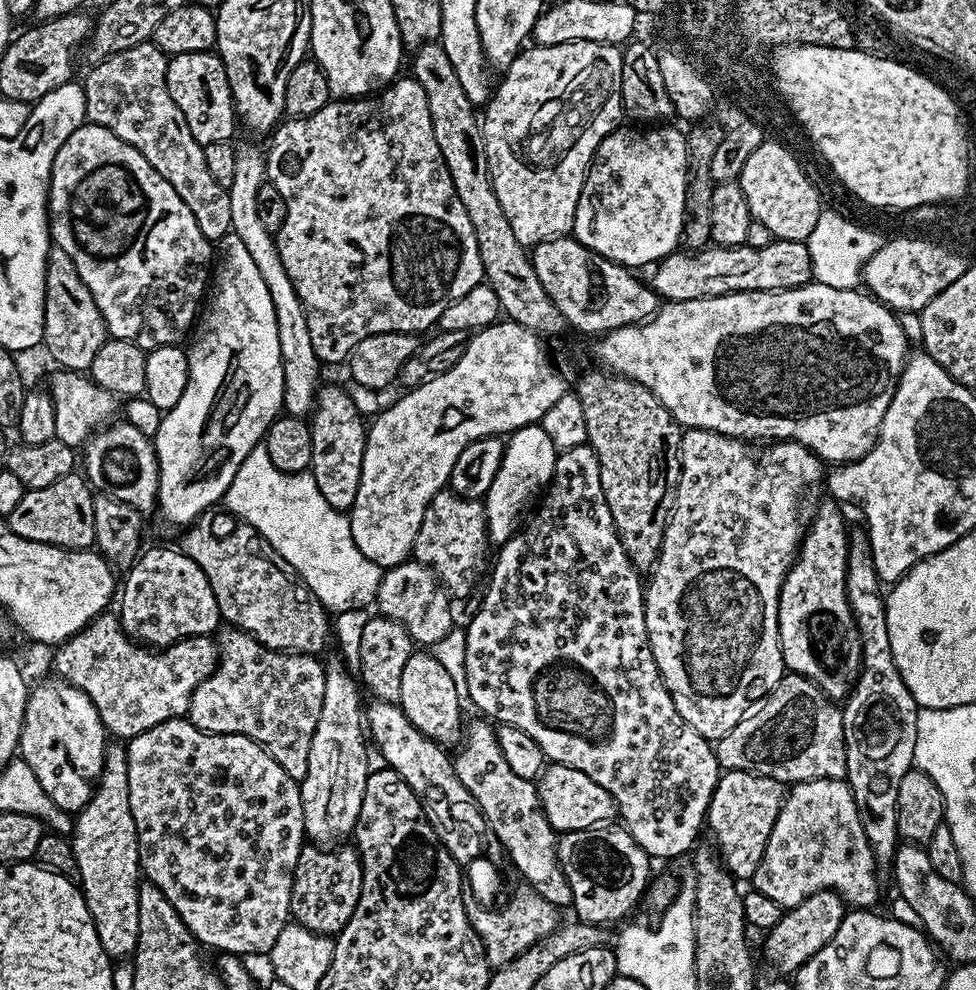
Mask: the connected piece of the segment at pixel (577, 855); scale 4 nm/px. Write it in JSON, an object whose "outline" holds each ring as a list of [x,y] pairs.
{"outline":[[[597,826],[594,828],[587,828],[586,830],[574,830],[573,832],[566,832],[563,833],[563,835],[561,835],[556,842],[556,857],[562,866],[562,874],[566,874],[566,882],[570,882],[570,890],[572,891],[571,907],[573,909],[576,908],[575,919],[586,924],[609,926],[608,924],[614,923],[615,920],[621,919],[620,921],[623,921],[625,919],[623,916],[626,915],[627,912],[639,902],[639,900],[641,903],[642,897],[645,895],[646,889],[650,884],[650,879],[648,880],[648,864],[650,864],[649,856],[644,853],[642,846],[638,846],[638,842],[634,842],[634,838],[628,833],[627,828],[623,826],[617,826],[617,828],[612,827],[616,826]]]}

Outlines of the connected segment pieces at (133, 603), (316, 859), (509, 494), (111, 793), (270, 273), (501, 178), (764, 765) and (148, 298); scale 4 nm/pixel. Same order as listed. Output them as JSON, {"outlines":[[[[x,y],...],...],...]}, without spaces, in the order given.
{"outlines":[[[[145,547],[125,576],[118,596],[118,619],[125,634],[137,641],[161,649],[191,636],[212,636],[221,627],[220,603],[202,566],[179,547]]],[[[305,843],[292,875],[288,907],[291,919],[319,936],[335,937],[350,922],[362,894],[362,866],[355,847],[321,846]]],[[[543,423],[520,428],[507,437],[498,474],[494,474],[494,482],[490,482],[490,490],[482,501],[489,545],[502,545],[511,536],[516,535],[525,519],[524,511],[528,507],[531,509],[541,493],[551,484],[557,455],[558,449],[554,442],[550,442],[550,436],[546,434]]],[[[112,742],[104,750],[104,769],[94,785],[90,802],[74,820],[70,833],[78,887],[92,915],[98,942],[109,958],[131,957],[138,942],[138,890],[142,883],[140,843],[130,814],[130,774],[128,749],[123,743]]],[[[237,147],[238,162],[234,169],[234,182],[228,187],[230,198],[230,222],[232,232],[246,245],[254,266],[258,266],[258,274],[262,274],[262,282],[266,282],[266,291],[270,294],[270,302],[274,302],[274,318],[278,322],[278,350],[282,358],[282,378],[284,379],[283,411],[289,416],[307,417],[316,407],[316,393],[322,387],[320,368],[322,362],[314,354],[314,342],[310,342],[310,326],[306,322],[306,314],[298,294],[294,290],[294,282],[290,282],[290,274],[286,274],[286,266],[278,258],[276,237],[262,226],[262,217],[258,214],[258,190],[266,183],[266,156],[256,148]]],[[[579,40],[558,46],[525,47],[514,62],[503,69],[501,76],[504,77],[498,80],[483,109],[482,127],[494,194],[498,194],[498,202],[502,202],[502,210],[506,210],[514,238],[518,238],[520,244],[535,246],[571,233],[584,175],[602,138],[621,123],[623,61],[621,49],[615,44]]],[[[796,672],[784,675],[763,703],[740,719],[734,730],[715,741],[714,747],[721,769],[753,772],[759,776],[774,778],[785,786],[801,784],[807,780],[843,780],[846,777],[844,713],[841,705],[831,700],[814,682]]],[[[86,122],[74,130],[54,158],[48,211],[51,239],[55,247],[66,250],[78,278],[94,294],[111,339],[134,342],[139,348],[151,350],[167,344],[179,345],[191,328],[193,331],[210,284],[214,248],[198,230],[190,206],[178,198],[174,186],[134,146],[122,142],[106,126]]]]}

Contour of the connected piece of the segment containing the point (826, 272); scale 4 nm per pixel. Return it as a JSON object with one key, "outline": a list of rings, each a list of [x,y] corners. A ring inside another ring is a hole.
{"outline":[[[824,210],[821,211],[814,230],[810,230],[806,243],[815,283],[832,286],[834,289],[850,289],[861,283],[866,262],[870,262],[870,258],[874,258],[879,250],[882,236],[847,220],[840,212]]]}

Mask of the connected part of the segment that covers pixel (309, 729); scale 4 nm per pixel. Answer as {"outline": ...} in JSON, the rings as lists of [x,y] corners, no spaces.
{"outline":[[[225,627],[218,636],[216,669],[194,690],[186,718],[213,736],[234,734],[258,742],[299,782],[310,766],[310,742],[314,742],[322,694],[326,694],[326,668],[316,660],[315,655],[303,652],[275,652],[259,644],[249,631]]]}

